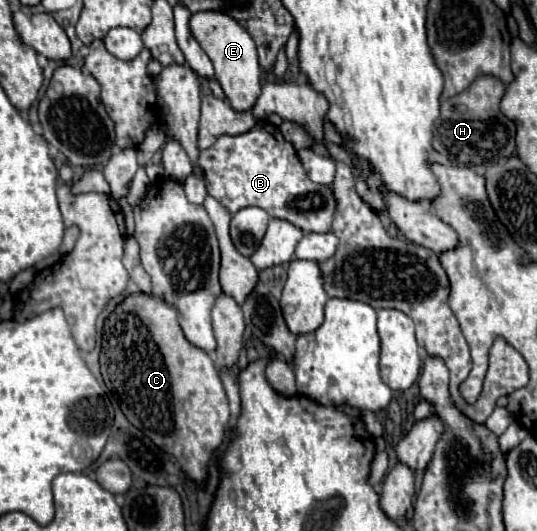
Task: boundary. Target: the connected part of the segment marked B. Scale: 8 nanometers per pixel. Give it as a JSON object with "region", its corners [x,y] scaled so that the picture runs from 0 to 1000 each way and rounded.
{"region":[[[480,228],[473,243],[451,254],[417,254],[402,269],[372,284],[369,318],[380,326],[387,367],[410,379],[425,401],[454,390],[484,390],[510,412],[529,412],[566,439],[611,439],[622,409],[622,371],[615,352],[581,345],[555,303],[551,281],[536,269],[521,243],[499,228]]]}

